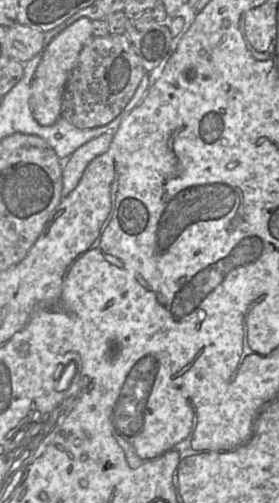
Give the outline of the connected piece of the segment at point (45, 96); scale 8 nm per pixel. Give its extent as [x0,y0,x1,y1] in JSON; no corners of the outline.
[31,17,92,126]

